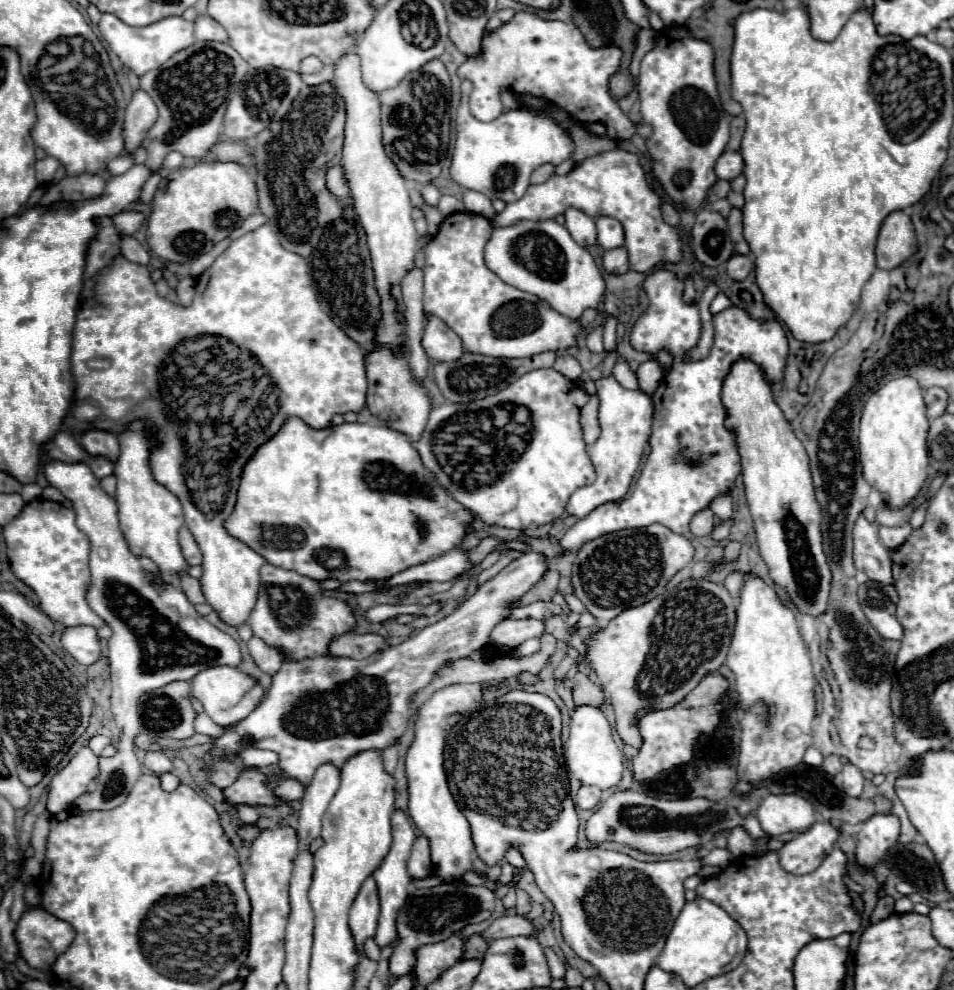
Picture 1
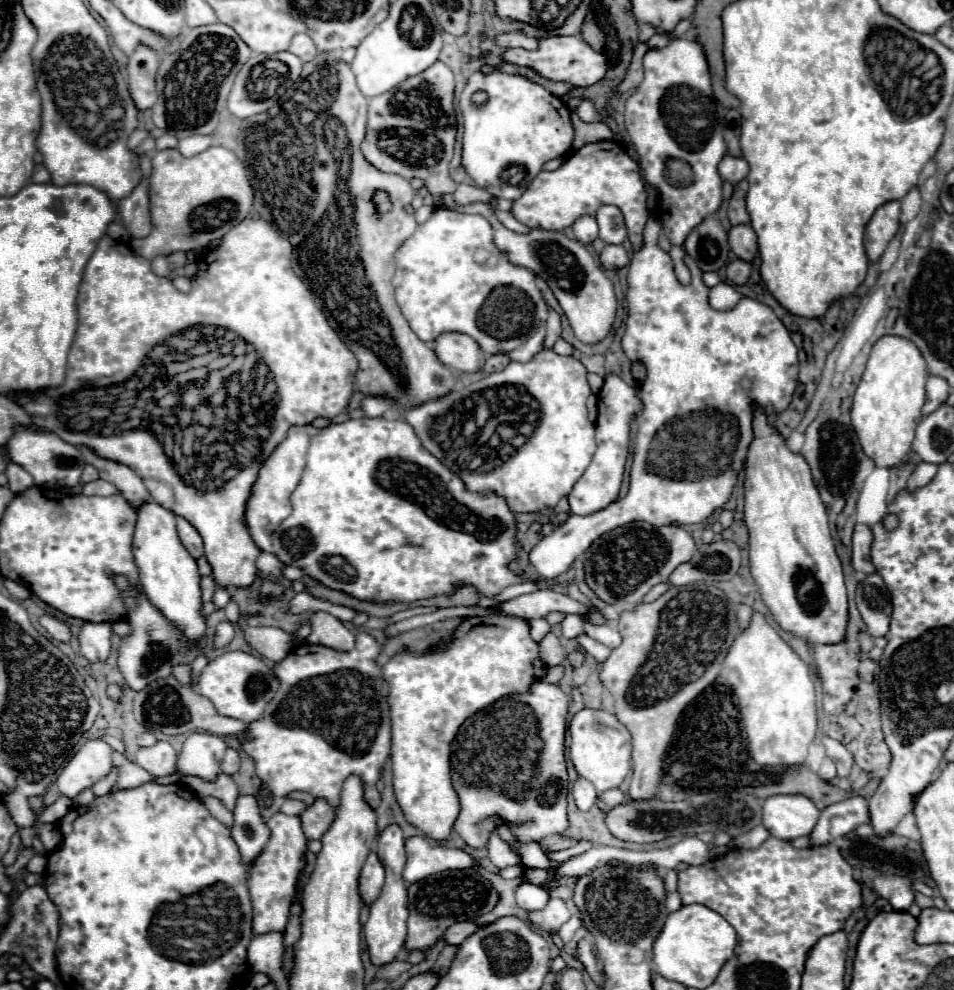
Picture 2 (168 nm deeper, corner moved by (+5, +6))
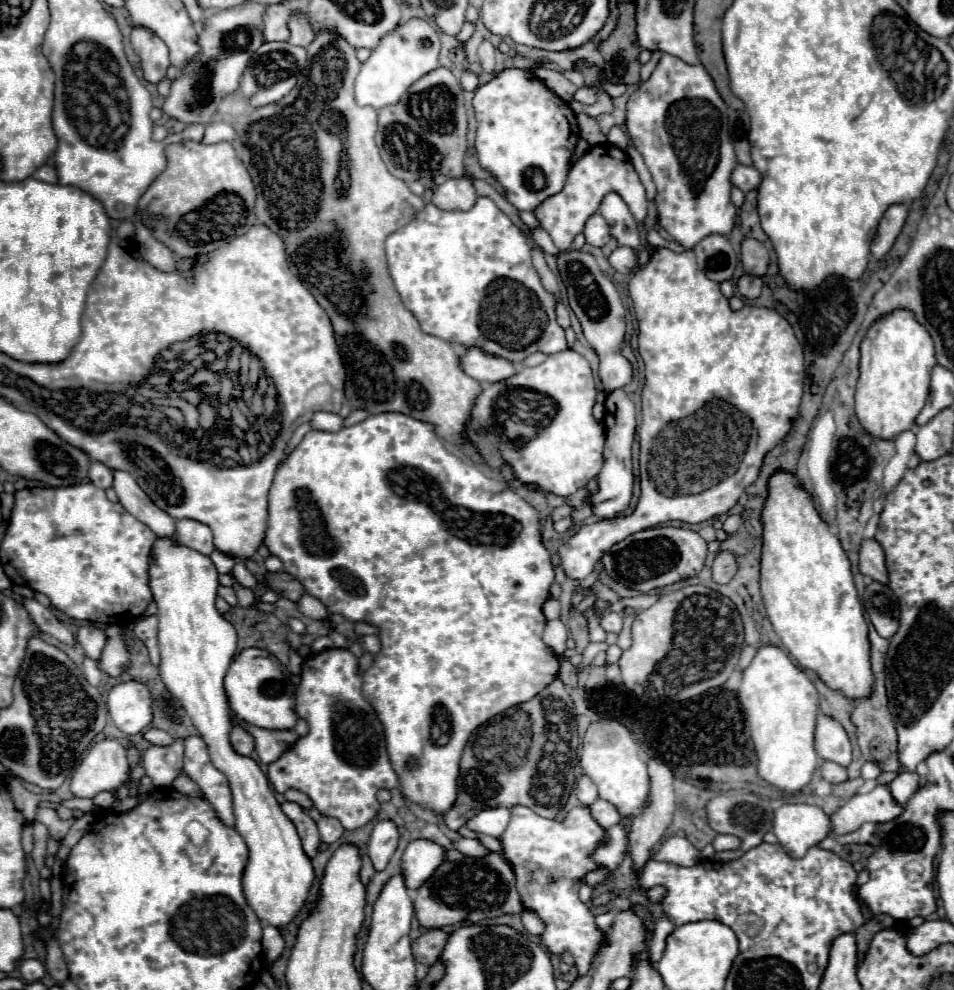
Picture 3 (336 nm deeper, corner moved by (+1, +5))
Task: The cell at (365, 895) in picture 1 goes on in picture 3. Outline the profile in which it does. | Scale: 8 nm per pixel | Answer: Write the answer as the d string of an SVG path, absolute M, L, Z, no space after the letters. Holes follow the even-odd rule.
M378 820L368 840L368 856L376 870L384 870L398 846L398 826L392 820Z

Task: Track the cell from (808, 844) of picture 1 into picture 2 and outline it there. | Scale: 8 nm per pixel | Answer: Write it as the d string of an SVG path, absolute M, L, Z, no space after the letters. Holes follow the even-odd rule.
M862 797L834 803L820 813L816 827L810 833L810 847L828 845L830 841L854 831L858 825L868 823L868 819L868 803Z

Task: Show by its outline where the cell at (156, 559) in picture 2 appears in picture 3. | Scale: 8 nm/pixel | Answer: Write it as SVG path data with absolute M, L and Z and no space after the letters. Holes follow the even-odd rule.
M158 538L152 550L152 562L150 562L150 588L154 592L154 600L158 604L158 646L160 646L160 678L170 690L174 698L182 704L182 708L188 712L192 724L200 732L202 740L208 746L212 764L228 778L232 788L232 800L234 800L234 816L236 816L236 832L246 840L246 846L250 850L250 860L244 870L244 896L248 898L248 904L256 912L256 916L274 928L288 926L304 906L312 882L314 882L314 868L310 858L306 856L300 836L296 832L296 826L292 820L282 812L278 800L274 798L274 790L258 766L256 760L250 756L236 754L236 750L230 744L230 730L234 714L228 704L228 696L224 690L224 676L230 668L230 662L236 654L236 628L216 610L216 592L218 592L218 572L212 564L212 560L196 550L186 548L184 544L176 542L174 538Z

